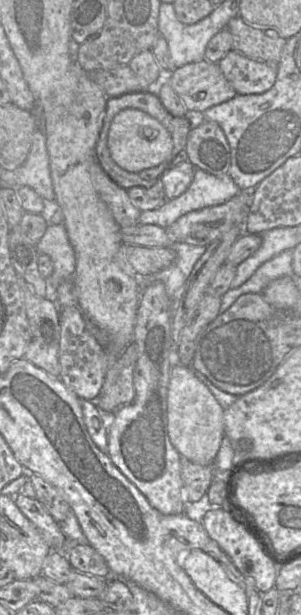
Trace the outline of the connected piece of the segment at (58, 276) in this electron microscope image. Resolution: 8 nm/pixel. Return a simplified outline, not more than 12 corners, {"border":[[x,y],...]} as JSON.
{"border":[[49,223],[37,243],[53,262],[46,298],[56,302],[75,275],[75,253],[63,224]]}

